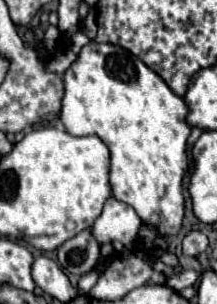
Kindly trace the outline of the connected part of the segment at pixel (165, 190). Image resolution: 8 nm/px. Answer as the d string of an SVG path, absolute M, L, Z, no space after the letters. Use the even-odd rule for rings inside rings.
M89 42L77 54L77 60L63 74L63 100L59 110L59 120L65 130L73 136L99 136L109 148L109 184L111 194L133 206L137 216L153 224L159 230L159 236L177 234L181 228L185 202L183 202L183 174L187 170L187 152L185 144L189 138L187 124L187 106L183 98L171 92L171 88L137 56L115 44L97 44Z

